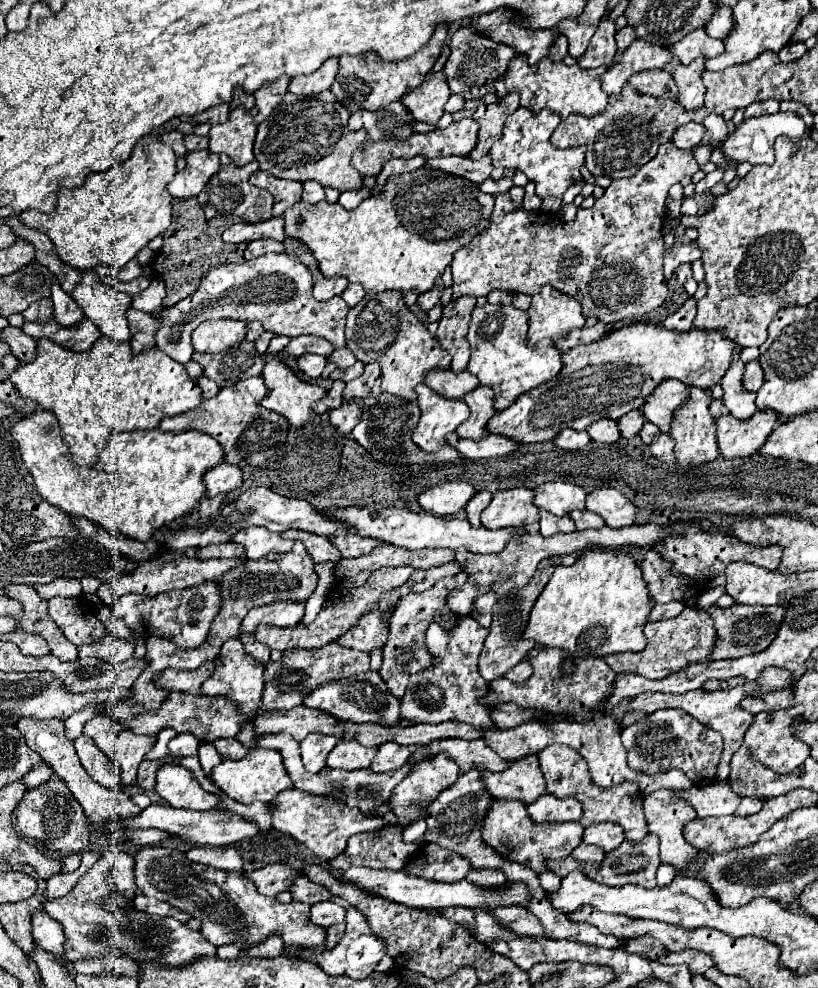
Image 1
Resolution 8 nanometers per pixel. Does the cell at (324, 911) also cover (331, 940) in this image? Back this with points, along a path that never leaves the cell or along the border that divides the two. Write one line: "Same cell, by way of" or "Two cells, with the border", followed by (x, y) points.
Two cells, with the border (327, 929), (330, 928), (330, 926), (345, 923)

